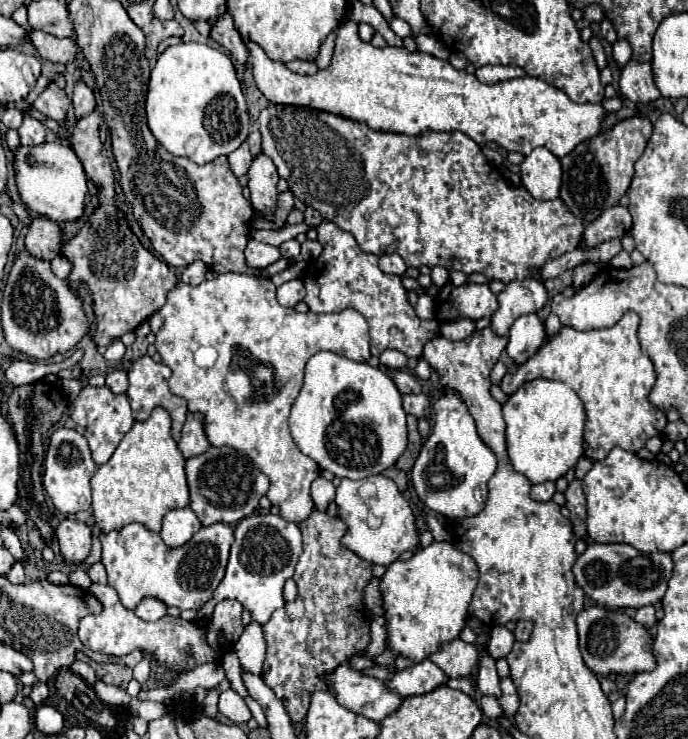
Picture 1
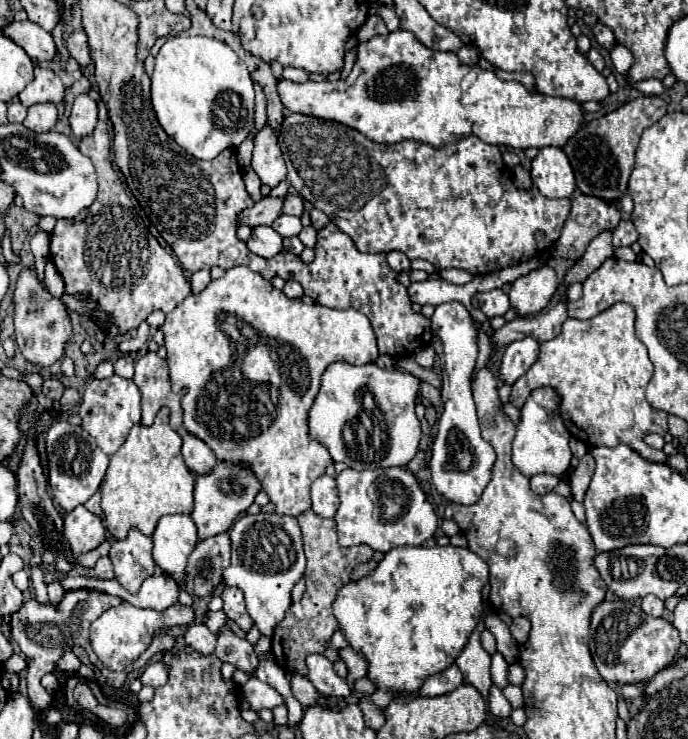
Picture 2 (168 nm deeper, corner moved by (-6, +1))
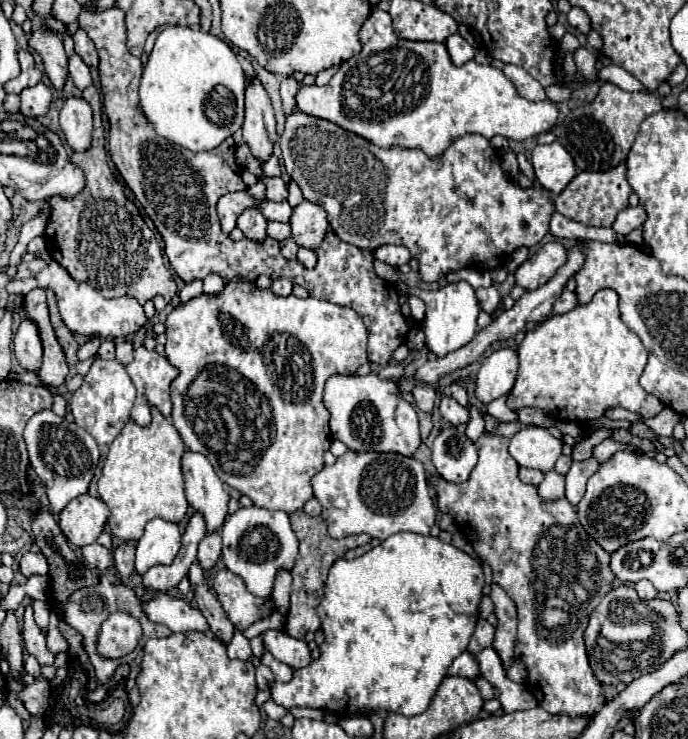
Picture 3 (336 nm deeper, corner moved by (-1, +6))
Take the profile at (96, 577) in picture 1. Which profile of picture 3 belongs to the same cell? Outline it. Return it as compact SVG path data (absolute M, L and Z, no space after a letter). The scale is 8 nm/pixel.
M92 543L92 545L86 545L82 549L82 555L86 559L86 563L92 567L92 569L98 569L98 571L106 571L110 565L112 565L112 553L110 549L98 545L98 543Z

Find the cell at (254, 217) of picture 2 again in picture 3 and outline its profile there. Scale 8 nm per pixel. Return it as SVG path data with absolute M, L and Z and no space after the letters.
M248 191L228 193L218 201L218 217L222 223L222 231L230 233L236 227L236 219L244 209L260 209L262 201L254 199Z

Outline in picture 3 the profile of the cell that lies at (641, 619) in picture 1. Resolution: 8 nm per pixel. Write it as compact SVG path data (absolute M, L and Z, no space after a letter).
M638 581L636 585L634 585L634 589L638 591L638 595L644 599L644 601L648 601L648 599L654 599L658 593L656 593L656 589L652 587L652 583L650 581Z

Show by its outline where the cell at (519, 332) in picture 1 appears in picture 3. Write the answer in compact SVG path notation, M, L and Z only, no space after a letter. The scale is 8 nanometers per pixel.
M502 347L482 361L476 375L476 395L482 403L490 403L508 395L518 375L518 353L512 347Z

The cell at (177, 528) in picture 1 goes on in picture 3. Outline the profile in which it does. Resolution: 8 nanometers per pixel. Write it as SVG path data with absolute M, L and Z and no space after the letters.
M152 519L136 545L136 571L142 575L154 565L170 565L182 547L182 533L178 523L166 519Z

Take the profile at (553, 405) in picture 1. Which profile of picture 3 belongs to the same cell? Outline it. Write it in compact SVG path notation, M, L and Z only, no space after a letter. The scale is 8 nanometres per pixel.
M528 425L510 439L508 451L520 467L540 469L546 473L562 455L562 441L556 439L548 429Z

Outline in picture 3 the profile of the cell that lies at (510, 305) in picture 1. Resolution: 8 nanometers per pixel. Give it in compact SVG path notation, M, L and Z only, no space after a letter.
M546 243L516 269L516 285L526 291L534 291L544 285L564 261L566 249L560 243Z

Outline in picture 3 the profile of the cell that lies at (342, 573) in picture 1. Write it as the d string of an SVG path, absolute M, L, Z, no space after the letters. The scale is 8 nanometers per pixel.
M294 511L290 515L290 523L292 529L300 541L300 555L296 559L296 565L292 569L292 577L294 577L294 585L292 585L292 601L290 601L290 609L286 613L286 621L282 631L290 637L296 639L304 639L304 635L308 631L318 631L320 629L320 617L318 617L318 601L322 601L322 593L324 593L324 581L328 577L330 567L334 565L334 561L338 561L340 557L344 557L346 551L362 547L366 543L370 543L370 535L354 535L354 537L344 537L344 539L332 539L328 535L326 529L326 521L322 517L310 517L304 511Z

